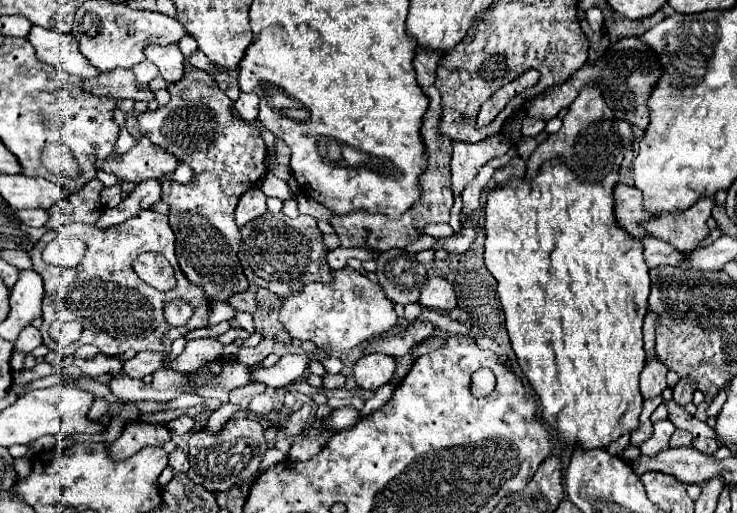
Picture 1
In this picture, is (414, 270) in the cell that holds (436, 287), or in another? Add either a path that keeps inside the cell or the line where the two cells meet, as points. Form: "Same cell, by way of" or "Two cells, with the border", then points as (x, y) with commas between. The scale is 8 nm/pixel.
Two cells, with the border (419, 303), (421, 292), (424, 292), (428, 277)

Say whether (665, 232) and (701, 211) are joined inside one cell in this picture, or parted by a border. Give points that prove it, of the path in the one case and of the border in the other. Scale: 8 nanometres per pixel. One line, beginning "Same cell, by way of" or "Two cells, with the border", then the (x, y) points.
Same cell, by way of (686, 226)

